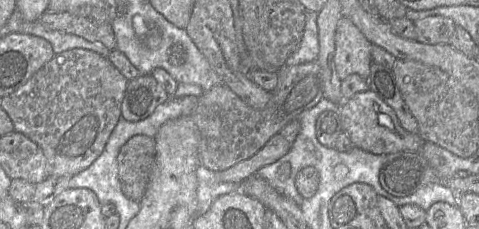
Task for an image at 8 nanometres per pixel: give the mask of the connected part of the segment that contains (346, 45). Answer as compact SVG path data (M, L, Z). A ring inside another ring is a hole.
M342 17L335 32L334 65L340 80L351 74L367 79L370 74L372 43L351 20Z

